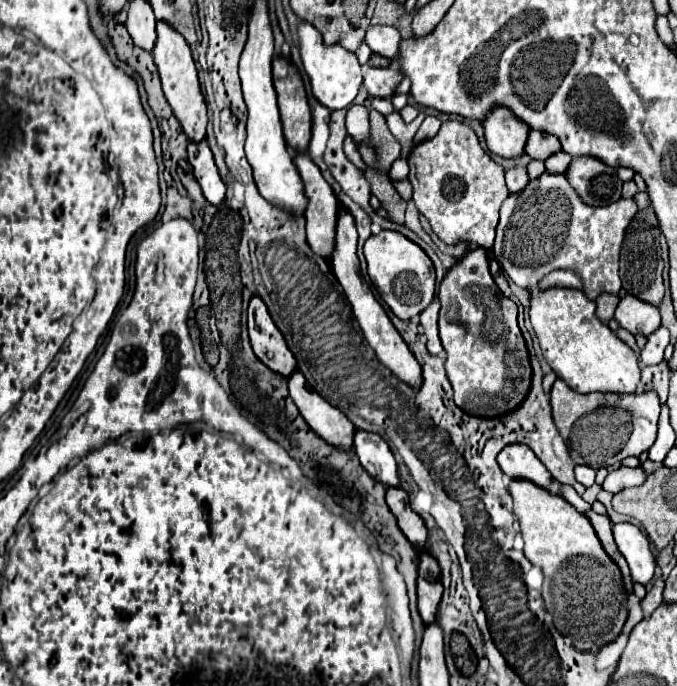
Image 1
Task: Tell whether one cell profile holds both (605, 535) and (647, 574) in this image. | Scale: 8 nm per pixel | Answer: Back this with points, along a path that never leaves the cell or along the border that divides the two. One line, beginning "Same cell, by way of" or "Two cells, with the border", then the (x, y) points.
Two cells, with the border (613, 525), (612, 532), (614, 542), (616, 543), (618, 550), (622, 553), (622, 556), (624, 556), (627, 562)

